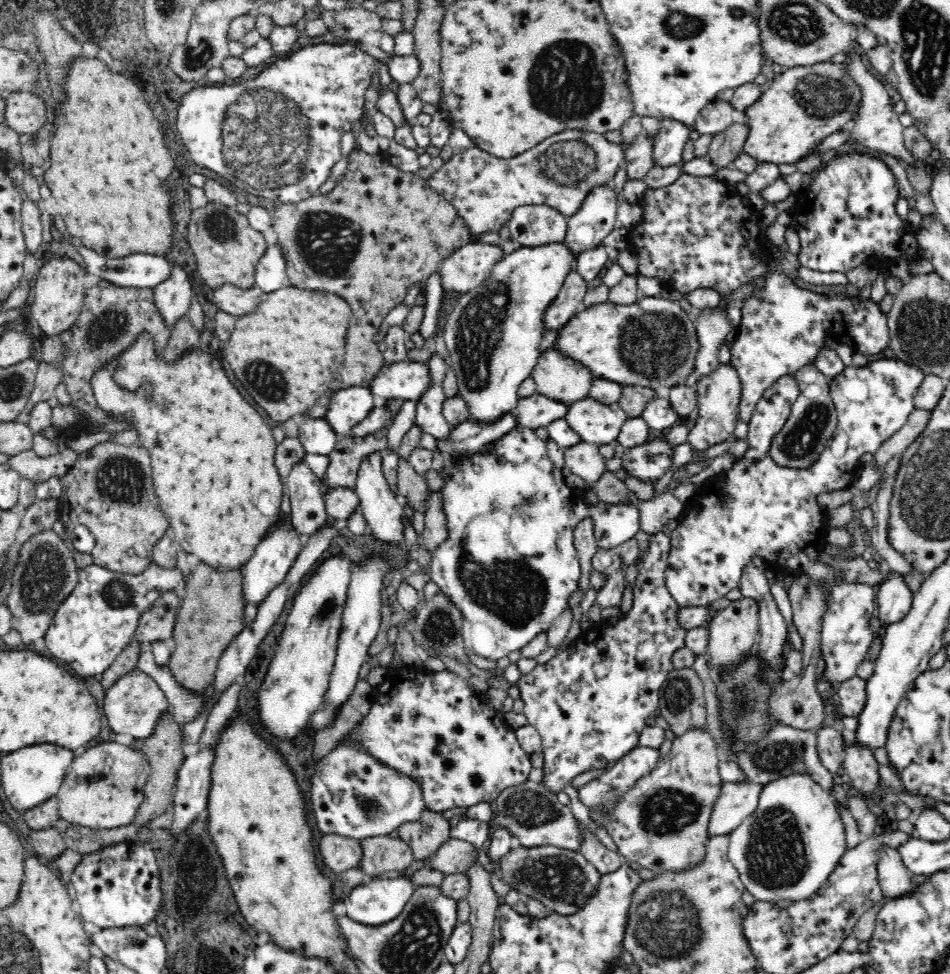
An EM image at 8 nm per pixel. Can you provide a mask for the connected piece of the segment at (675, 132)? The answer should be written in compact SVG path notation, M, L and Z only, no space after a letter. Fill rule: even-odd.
M660 118L660 130L653 138L653 161L657 166L674 166L682 160L684 144L688 142L690 130L686 124L670 118Z

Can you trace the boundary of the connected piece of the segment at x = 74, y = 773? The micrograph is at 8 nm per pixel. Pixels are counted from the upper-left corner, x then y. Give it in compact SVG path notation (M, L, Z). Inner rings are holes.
M116 741L92 743L88 750L76 753L56 794L59 818L91 829L120 832L135 819L151 769L145 755L132 746Z

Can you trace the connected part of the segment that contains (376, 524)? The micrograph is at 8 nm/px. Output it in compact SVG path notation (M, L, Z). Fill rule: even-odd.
M374 452L374 454L366 456L364 462L361 462L354 493L360 497L362 515L368 522L371 531L370 535L387 543L400 544L405 540L403 506L396 501L396 495L388 487L386 479L384 479L381 452Z

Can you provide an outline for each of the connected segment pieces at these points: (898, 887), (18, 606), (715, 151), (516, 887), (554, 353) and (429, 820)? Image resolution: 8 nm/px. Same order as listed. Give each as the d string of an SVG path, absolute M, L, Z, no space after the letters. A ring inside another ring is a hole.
M882 846L878 850L877 870L877 882L880 884L883 897L894 900L911 893L918 893L920 890L896 848Z
M52 529L38 532L20 547L11 574L12 586L4 602L10 609L12 626L20 633L22 642L30 644L46 634L54 613L74 590L78 579L73 552L66 546L65 538L58 536Z
M732 123L720 134L713 135L708 150L708 158L717 168L726 168L743 152L743 144L748 136L749 128L746 123Z
M516 844L508 854L504 854L500 858L496 867L501 879L510 886L511 890L522 897L540 901L552 913L564 916L574 915L583 908L583 905L586 905L587 899L597 892L603 876L580 851L576 852L555 846L526 848Z
M555 345L541 353L531 377L536 382L537 393L562 402L562 404L566 404L566 407L589 397L590 386L593 384L590 369L571 358L567 358L565 354L561 354Z
M424 810L418 820L401 824L399 838L410 845L414 860L432 856L451 836L451 826L442 813Z

